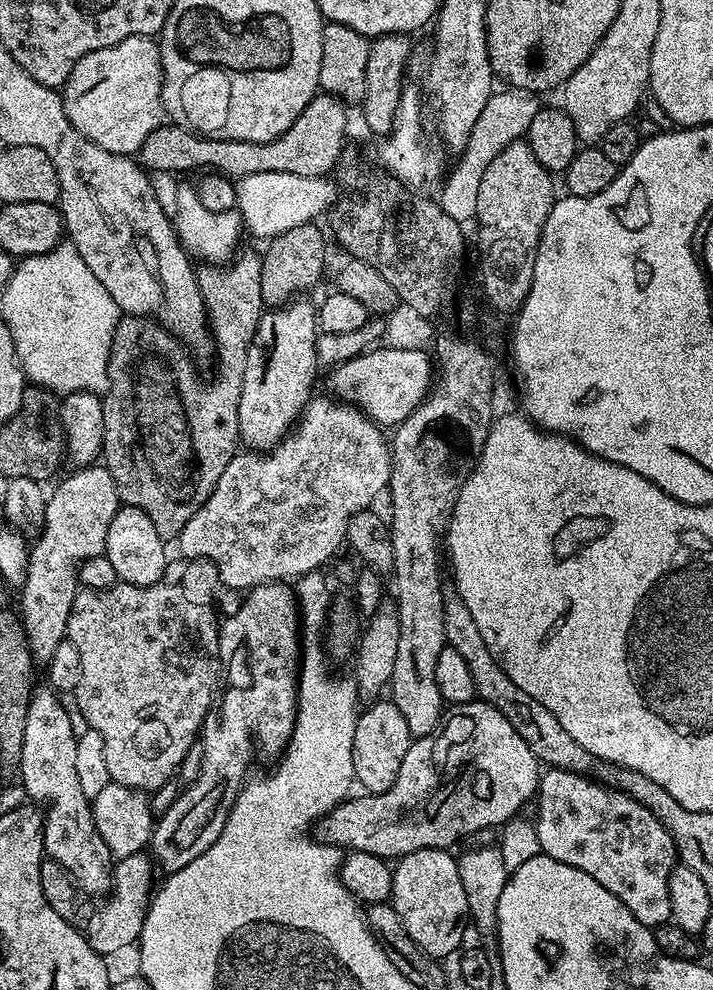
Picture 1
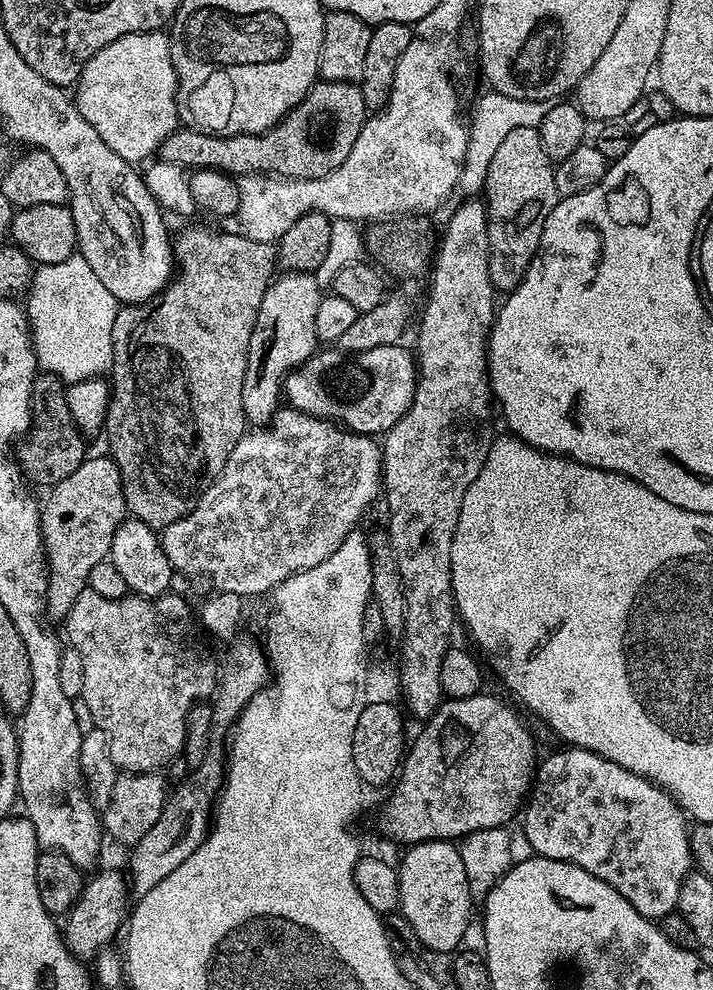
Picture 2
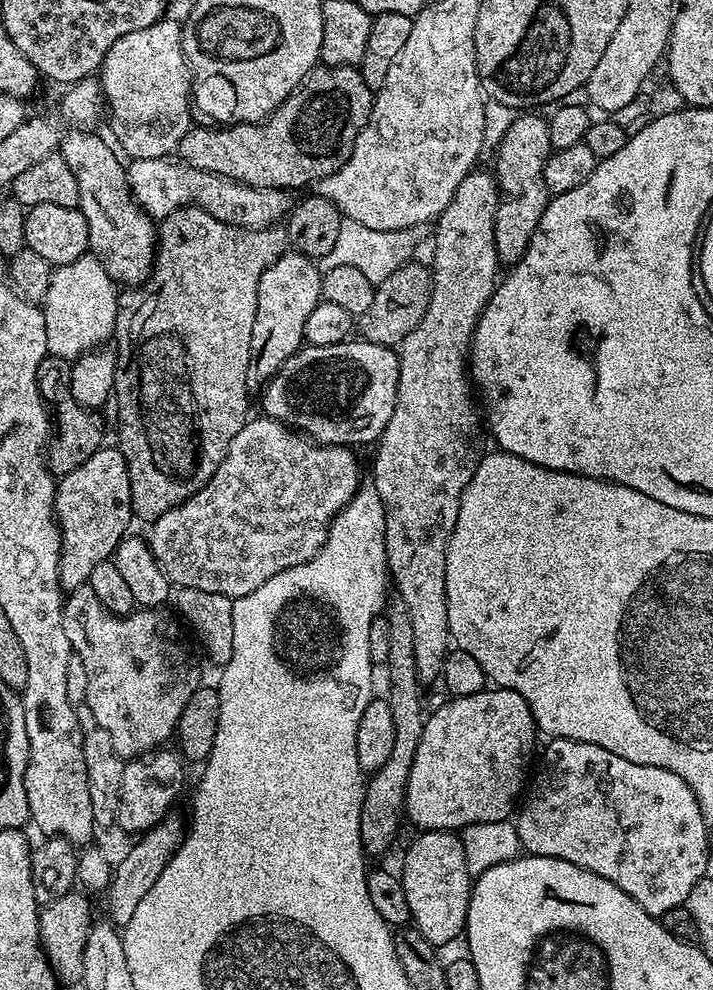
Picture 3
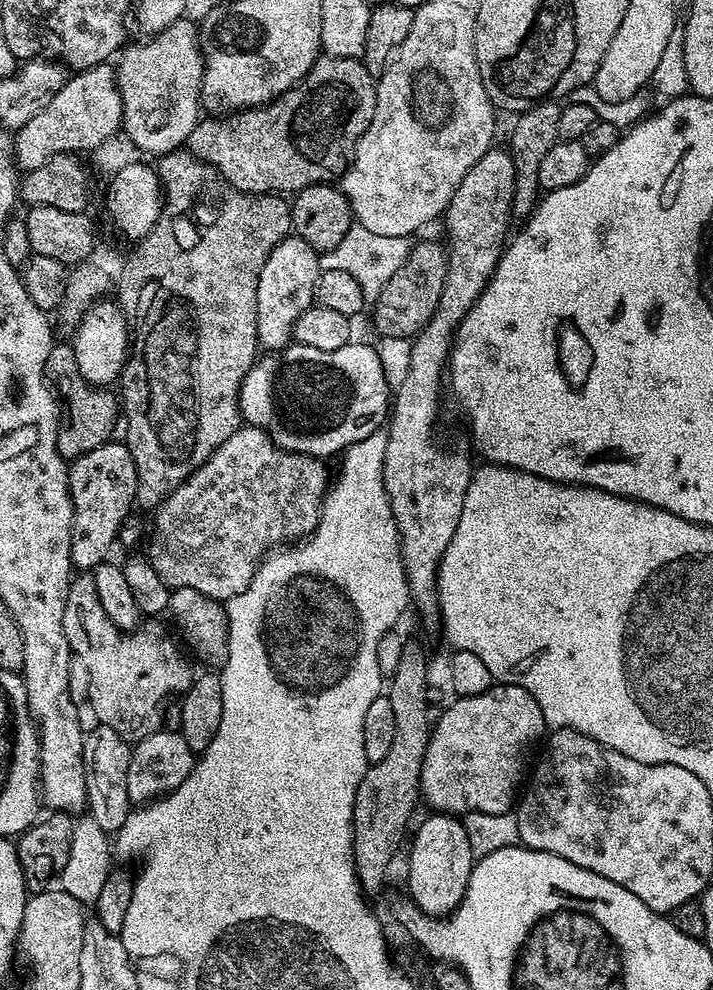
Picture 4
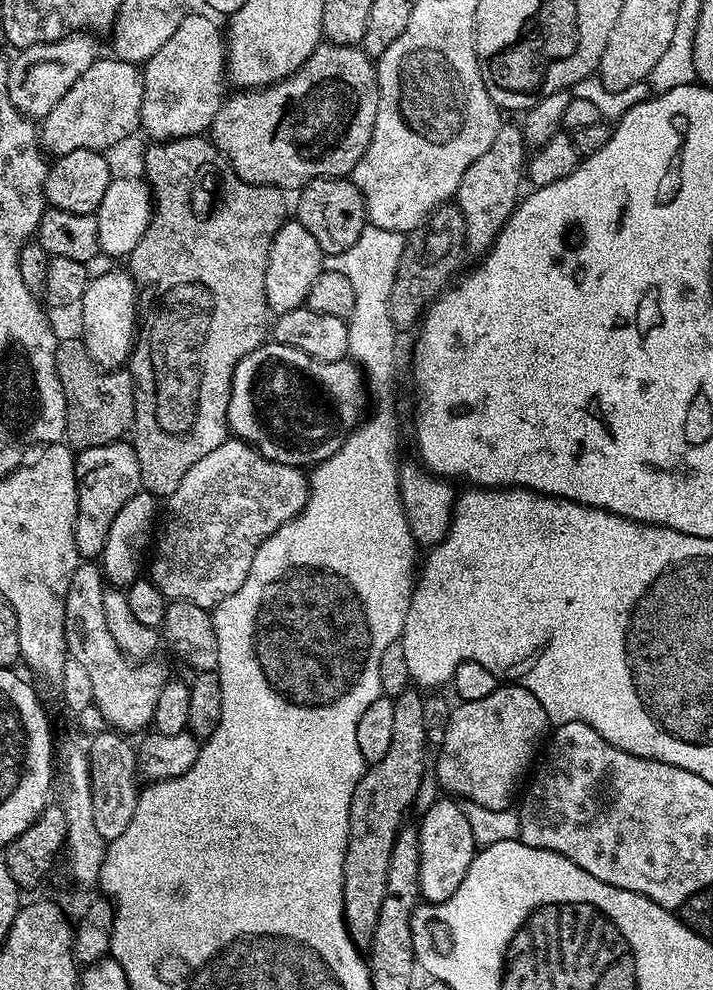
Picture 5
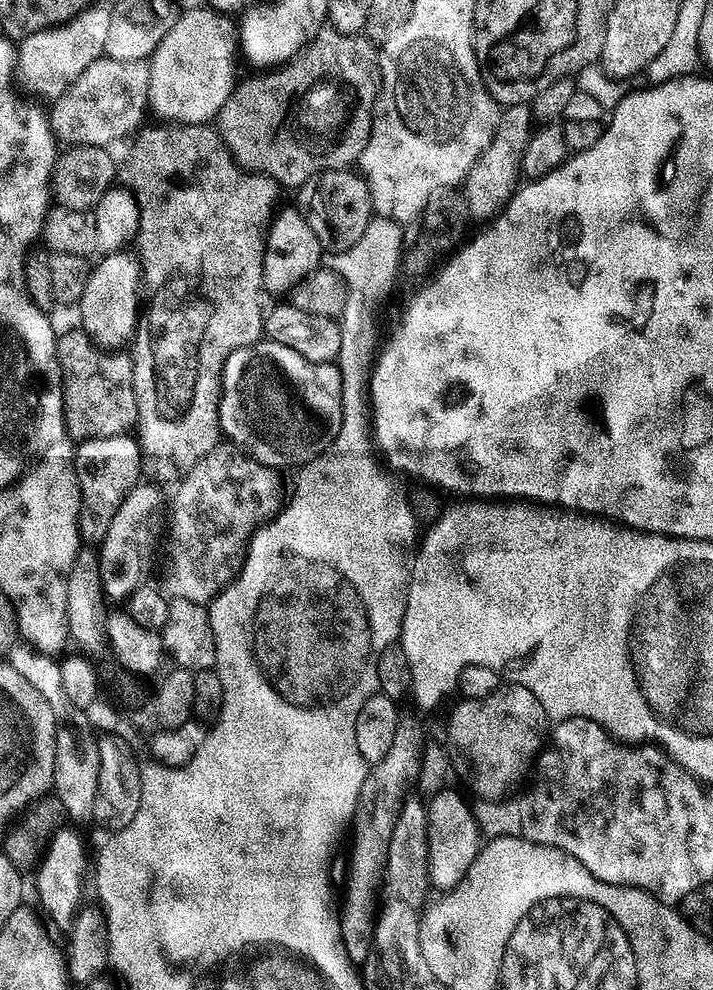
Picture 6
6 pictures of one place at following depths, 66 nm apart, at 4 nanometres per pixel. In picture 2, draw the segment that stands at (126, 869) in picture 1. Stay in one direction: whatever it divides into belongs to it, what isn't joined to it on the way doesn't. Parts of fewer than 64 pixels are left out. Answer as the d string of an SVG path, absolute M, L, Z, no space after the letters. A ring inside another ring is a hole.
M112 868L99 872L95 873L97 876L93 880L91 877L85 883L83 892L77 898L75 906L66 913L66 919L63 921L65 924L62 924L64 943L77 958L88 955L91 957L105 946L111 945L116 931L125 927L126 917L130 912L130 884L125 873L115 872Z

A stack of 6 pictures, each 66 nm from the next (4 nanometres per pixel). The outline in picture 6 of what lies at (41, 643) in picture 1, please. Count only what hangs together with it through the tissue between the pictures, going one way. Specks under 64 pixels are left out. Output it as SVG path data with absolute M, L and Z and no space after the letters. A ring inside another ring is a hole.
M128 434L82 440L75 445L74 463L80 487L80 538L84 542L99 542L106 538L110 522L114 522L114 514L118 514L118 506L122 506L122 498L130 494L135 484L141 483L140 446Z

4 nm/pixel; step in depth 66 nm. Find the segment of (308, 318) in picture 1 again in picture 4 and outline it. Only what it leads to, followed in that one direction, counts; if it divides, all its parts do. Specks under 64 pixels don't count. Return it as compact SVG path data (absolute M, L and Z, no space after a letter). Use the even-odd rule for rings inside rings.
M298 235L287 236L274 250L270 250L270 258L266 258L266 266L262 266L262 274L258 274L258 345L265 353L279 353L293 343L296 323L302 318L305 310L313 307L316 299L316 283L320 277L320 257L304 239Z

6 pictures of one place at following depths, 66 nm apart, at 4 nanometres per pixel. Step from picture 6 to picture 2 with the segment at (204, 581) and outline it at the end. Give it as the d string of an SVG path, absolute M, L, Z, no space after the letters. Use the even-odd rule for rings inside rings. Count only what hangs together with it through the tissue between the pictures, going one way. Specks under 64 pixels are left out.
M284 406L277 411L267 426L256 426L245 431L238 446L234 446L230 458L226 458L226 466L222 466L212 485L198 498L194 510L170 526L166 526L159 533L160 545L179 575L181 572L184 576L197 576L200 580L209 580L215 591L238 594L242 598L260 596L263 592L265 595L271 593L272 589L277 588L283 580L290 578L295 572L310 570L318 566L318 562L326 562L326 558L330 558L330 554L334 554L334 550L338 550L345 537L357 527L356 522L360 515L370 504L378 500L381 492L382 448L373 437L359 436L356 432L349 432L331 420L320 419L309 413L300 412L294 407Z

